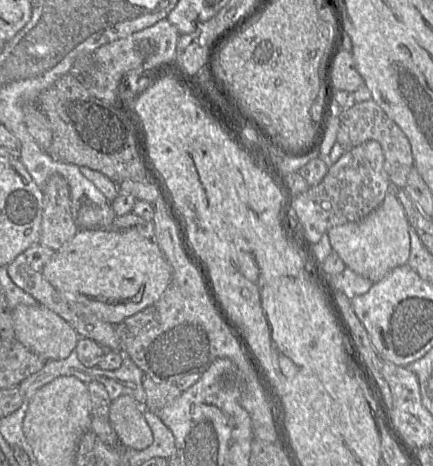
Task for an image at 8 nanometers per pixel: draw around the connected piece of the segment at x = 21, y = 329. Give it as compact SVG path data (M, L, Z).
M18 305L12 311L16 339L45 361L64 360L76 349L79 336L59 315L43 305Z

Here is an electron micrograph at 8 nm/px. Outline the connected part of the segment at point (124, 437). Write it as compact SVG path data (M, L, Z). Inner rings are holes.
M122 395L112 401L109 410L109 421L116 432L120 444L134 450L144 450L153 443L153 434L144 417L145 404L138 403L132 396Z

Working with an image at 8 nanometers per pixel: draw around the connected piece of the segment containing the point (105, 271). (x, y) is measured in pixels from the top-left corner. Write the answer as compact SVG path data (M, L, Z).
M113 229L78 230L74 237L54 253L43 267L42 275L63 297L80 304L112 325L154 304L171 281L171 267L153 239L146 239L135 231Z

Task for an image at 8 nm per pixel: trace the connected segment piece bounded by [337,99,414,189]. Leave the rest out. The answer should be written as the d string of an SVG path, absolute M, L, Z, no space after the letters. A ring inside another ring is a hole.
M372 99L355 103L347 109L340 109L337 114L340 122L348 128L352 147L361 145L369 140L379 142L384 154L385 171L391 185L403 189L414 164L410 142L400 127Z

